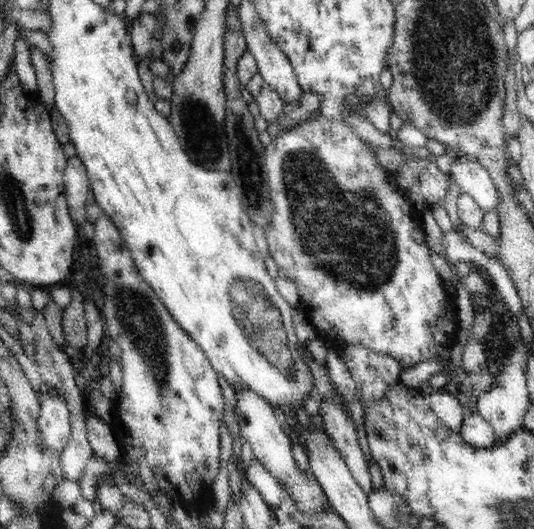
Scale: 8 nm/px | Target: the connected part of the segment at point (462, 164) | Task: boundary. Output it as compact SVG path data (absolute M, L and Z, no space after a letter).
M464 153L451 161L450 174L460 186L461 192L472 195L484 212L495 212L497 216L499 200L488 171L474 157Z

